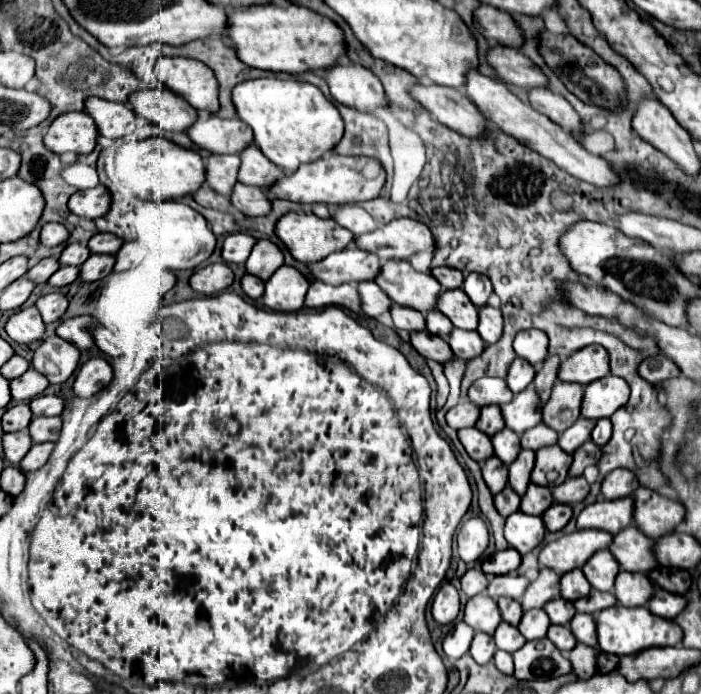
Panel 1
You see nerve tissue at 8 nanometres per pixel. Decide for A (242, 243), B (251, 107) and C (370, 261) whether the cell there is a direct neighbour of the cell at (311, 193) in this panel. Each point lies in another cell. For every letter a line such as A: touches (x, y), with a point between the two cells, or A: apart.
A: apart
B: touches (301, 165)
C: apart

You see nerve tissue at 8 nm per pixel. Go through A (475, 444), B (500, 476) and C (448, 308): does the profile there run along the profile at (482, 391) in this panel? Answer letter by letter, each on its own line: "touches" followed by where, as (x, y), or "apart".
A: apart
B: apart
C: apart

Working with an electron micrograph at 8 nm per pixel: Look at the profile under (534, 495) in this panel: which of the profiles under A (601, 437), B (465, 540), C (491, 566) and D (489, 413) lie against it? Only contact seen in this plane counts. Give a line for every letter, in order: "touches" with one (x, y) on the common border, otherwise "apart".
A: apart
B: apart
C: apart
D: apart

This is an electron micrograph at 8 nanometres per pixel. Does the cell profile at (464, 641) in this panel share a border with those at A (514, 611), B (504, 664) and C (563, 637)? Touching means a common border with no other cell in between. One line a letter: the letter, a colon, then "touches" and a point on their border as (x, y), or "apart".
A: apart
B: apart
C: apart

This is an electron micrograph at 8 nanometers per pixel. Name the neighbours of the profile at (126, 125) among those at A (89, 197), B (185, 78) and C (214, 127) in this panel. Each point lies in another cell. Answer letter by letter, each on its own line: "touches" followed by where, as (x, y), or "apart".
A: apart
B: apart
C: apart

